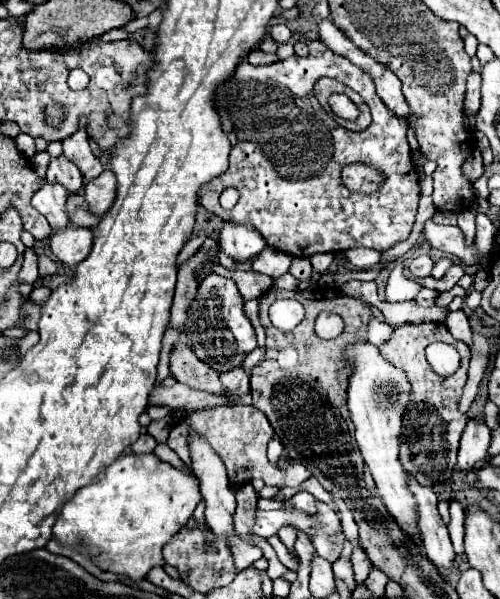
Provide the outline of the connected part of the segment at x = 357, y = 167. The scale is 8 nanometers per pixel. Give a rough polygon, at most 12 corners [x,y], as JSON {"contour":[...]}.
{"contour":[[352,163],[342,169],[348,191],[372,193],[384,175],[372,165]]}

